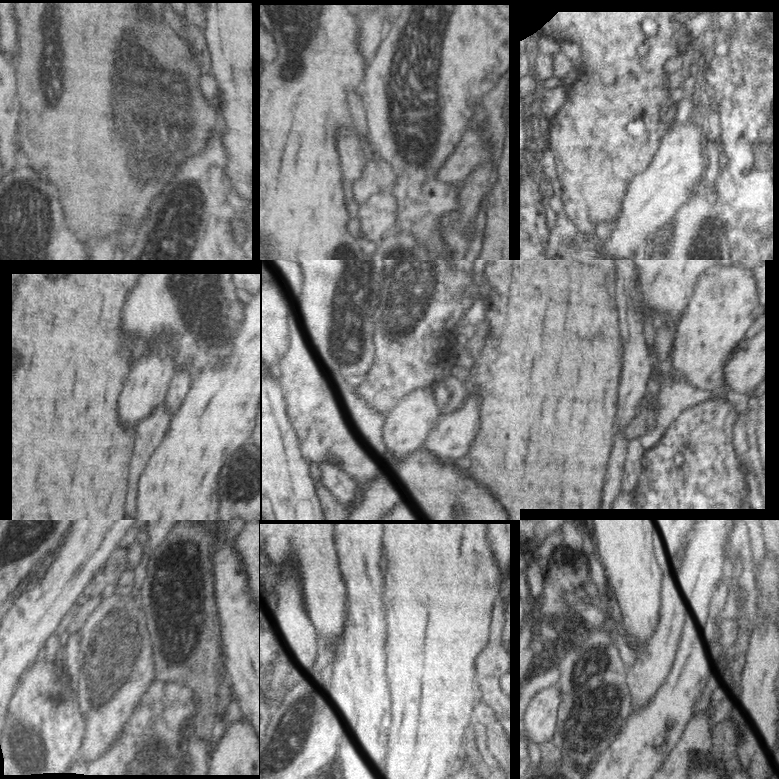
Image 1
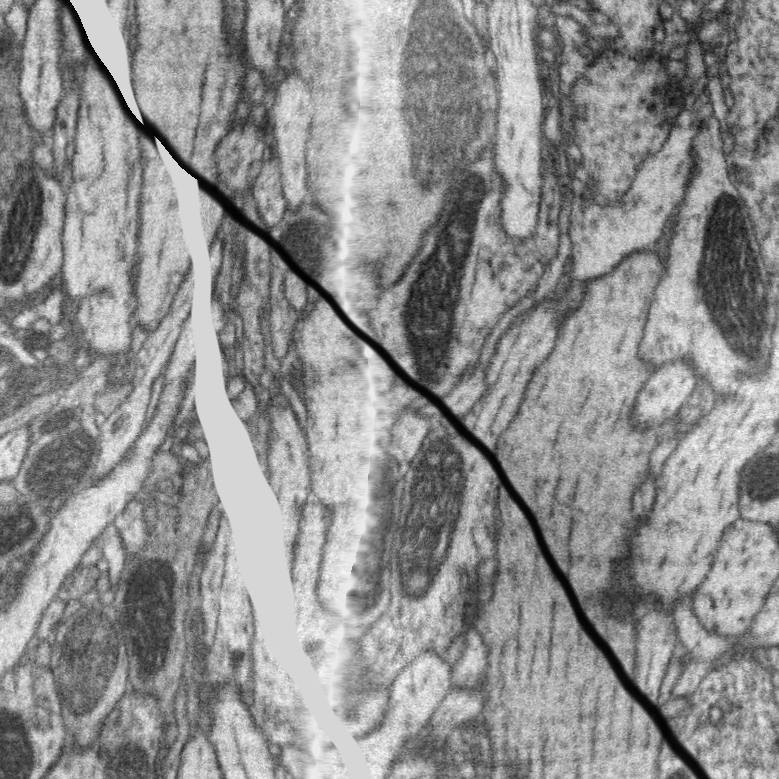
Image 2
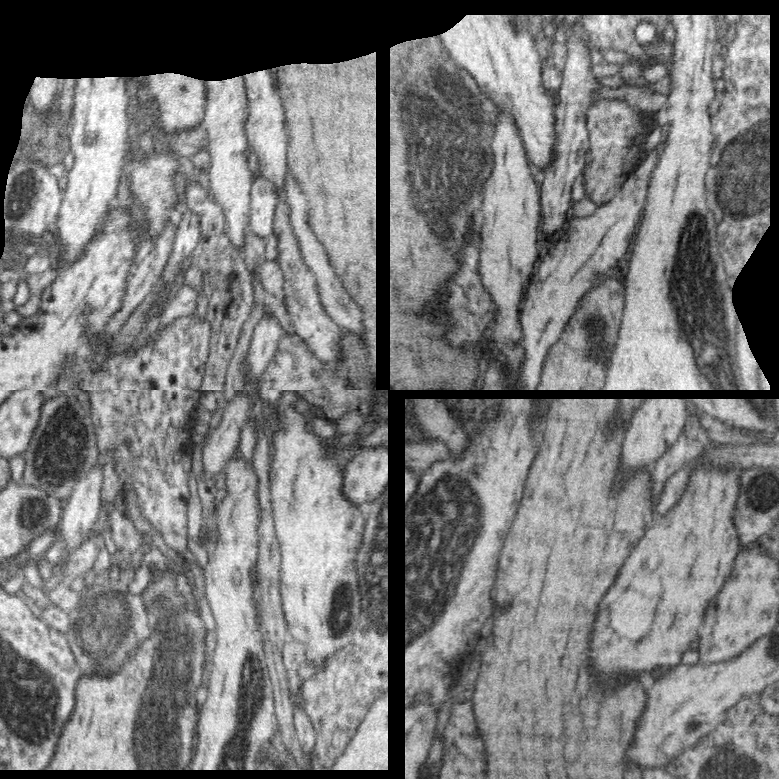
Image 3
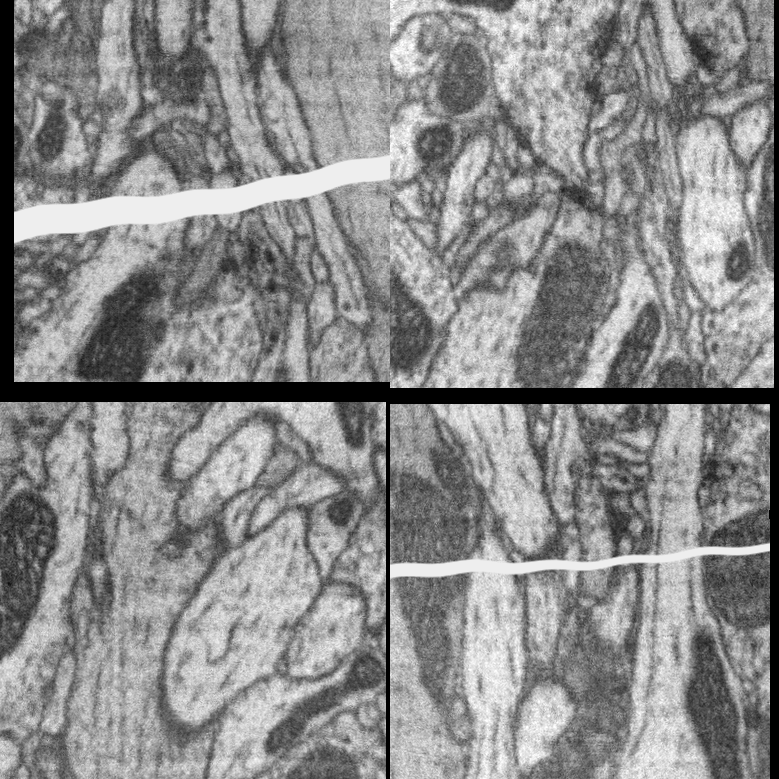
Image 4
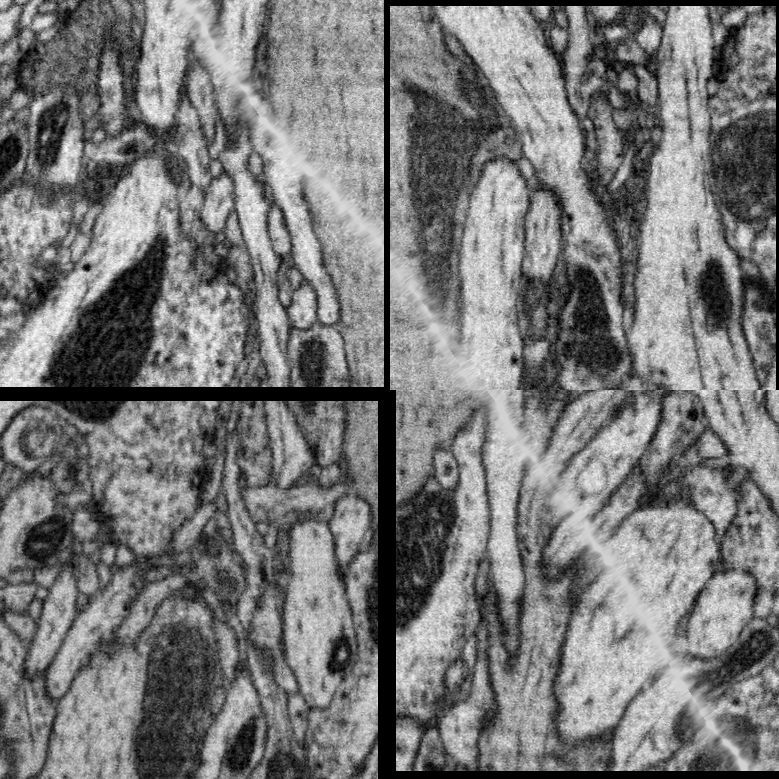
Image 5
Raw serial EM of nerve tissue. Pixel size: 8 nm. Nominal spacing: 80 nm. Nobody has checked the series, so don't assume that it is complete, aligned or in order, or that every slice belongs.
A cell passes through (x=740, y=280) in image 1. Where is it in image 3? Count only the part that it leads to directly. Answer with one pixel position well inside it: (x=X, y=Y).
(x=748, y=607)

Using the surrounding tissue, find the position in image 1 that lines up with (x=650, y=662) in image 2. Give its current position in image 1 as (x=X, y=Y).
(x=625, y=404)

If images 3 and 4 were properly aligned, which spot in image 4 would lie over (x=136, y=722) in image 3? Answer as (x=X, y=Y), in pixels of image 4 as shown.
(x=515, y=351)

